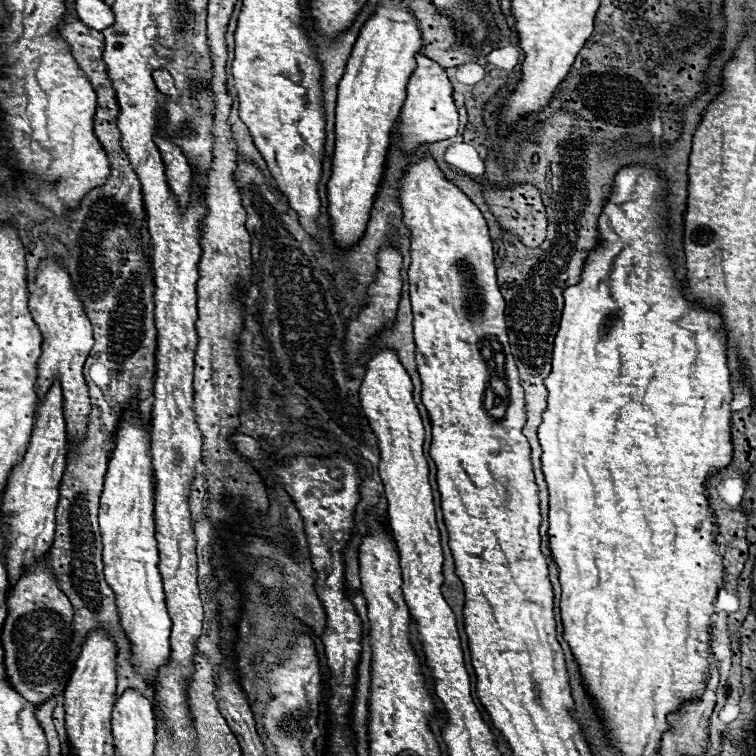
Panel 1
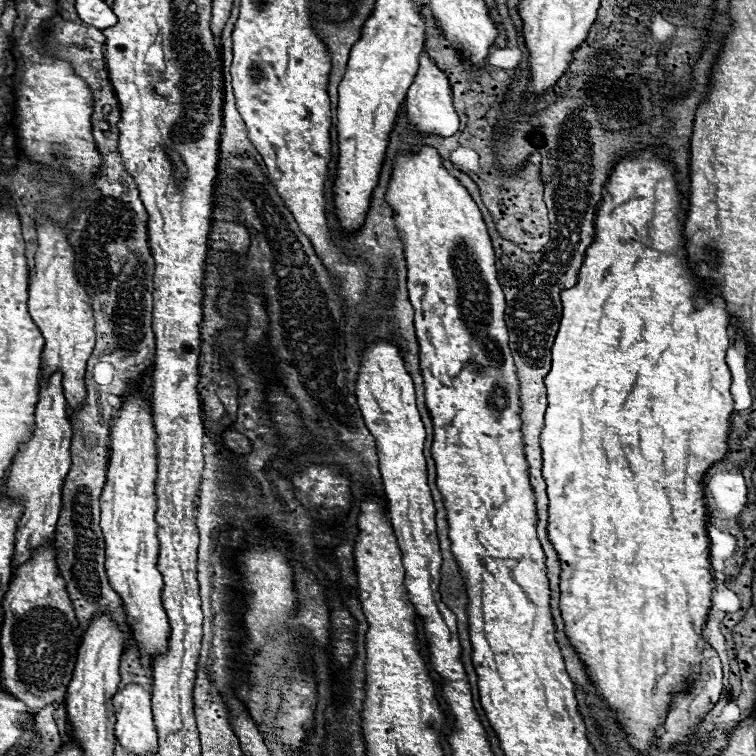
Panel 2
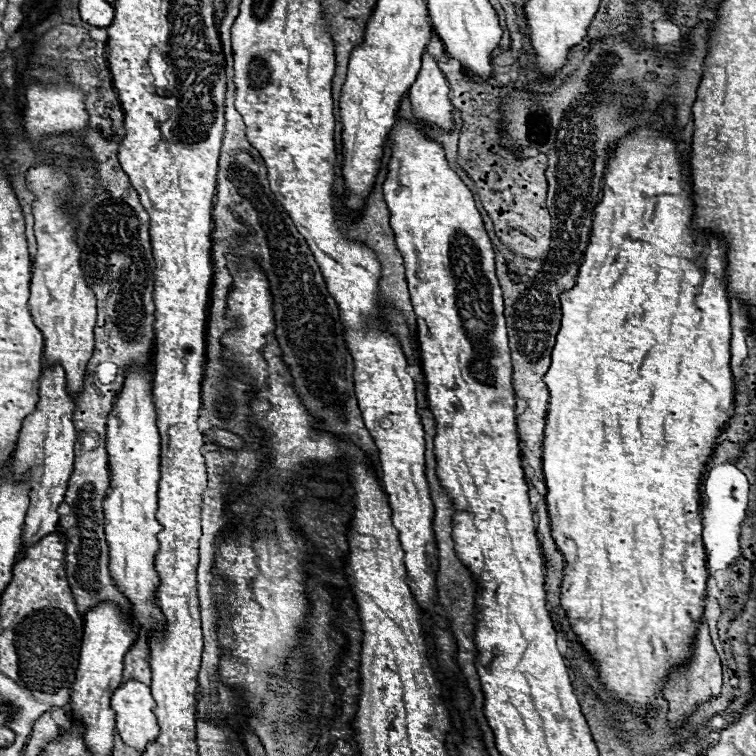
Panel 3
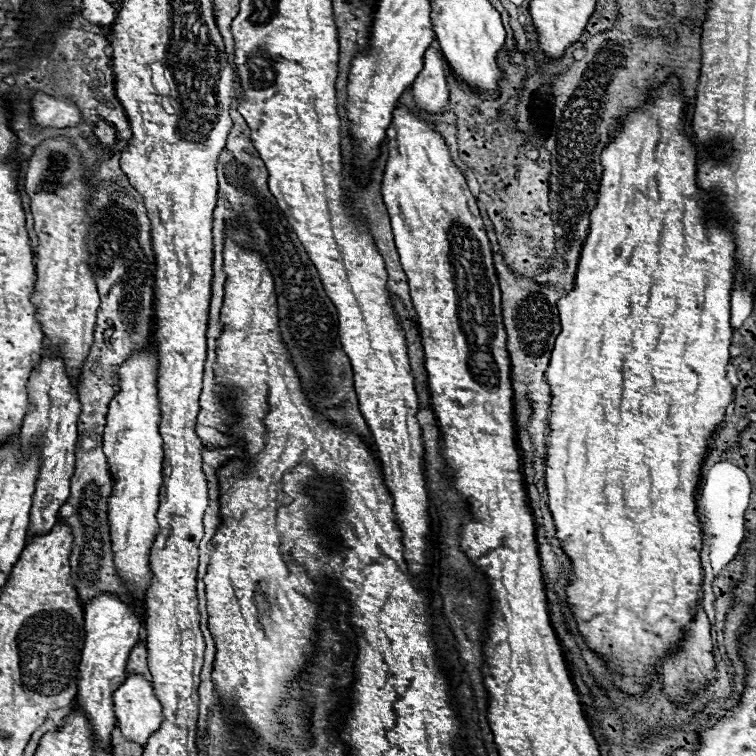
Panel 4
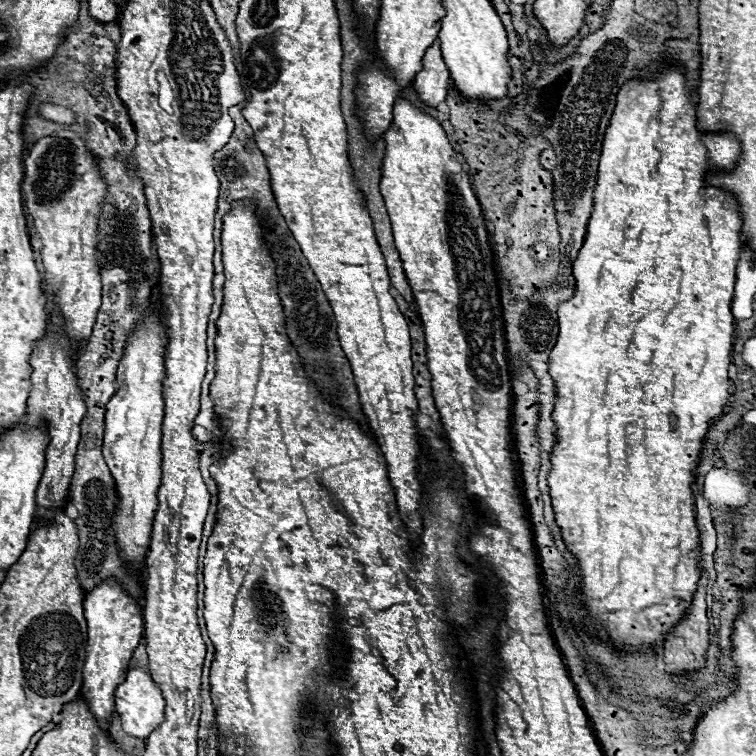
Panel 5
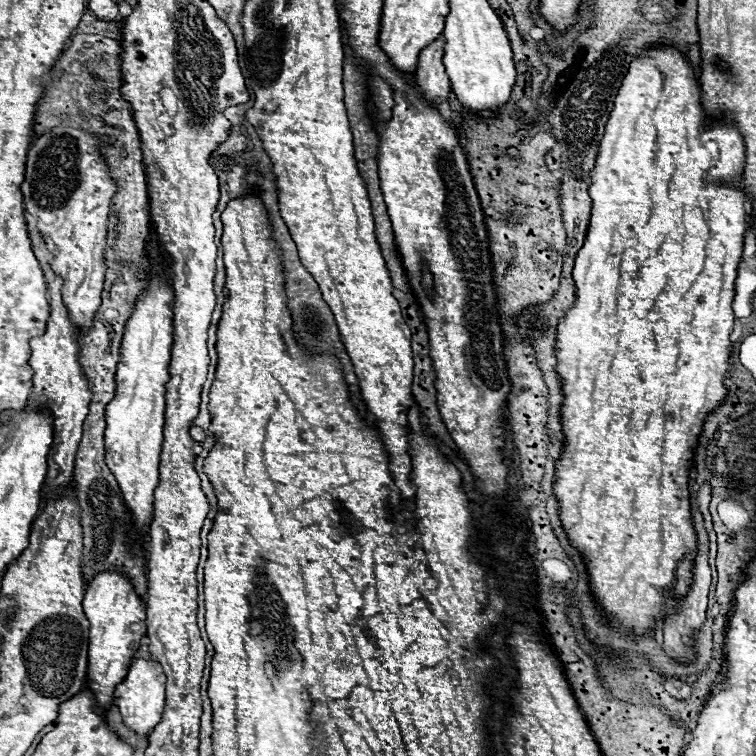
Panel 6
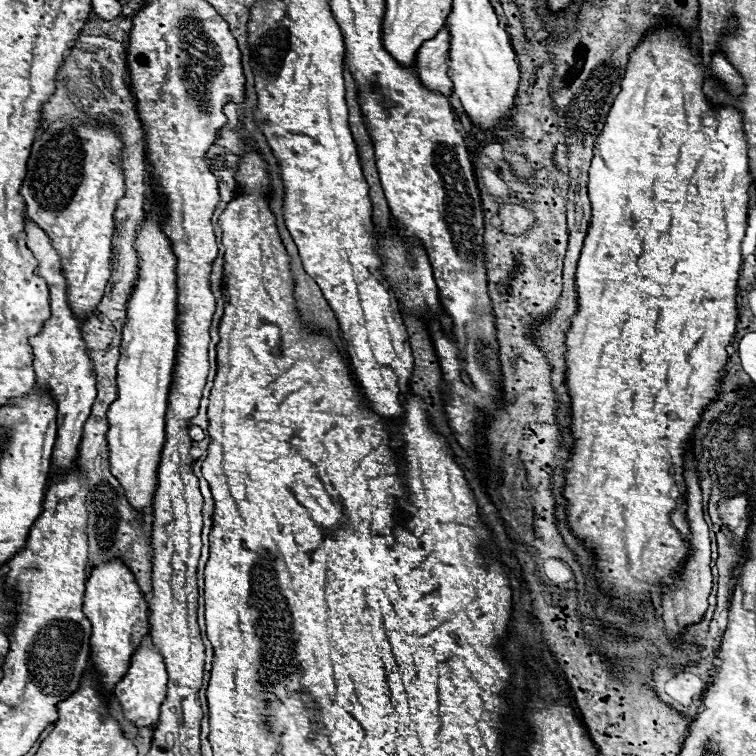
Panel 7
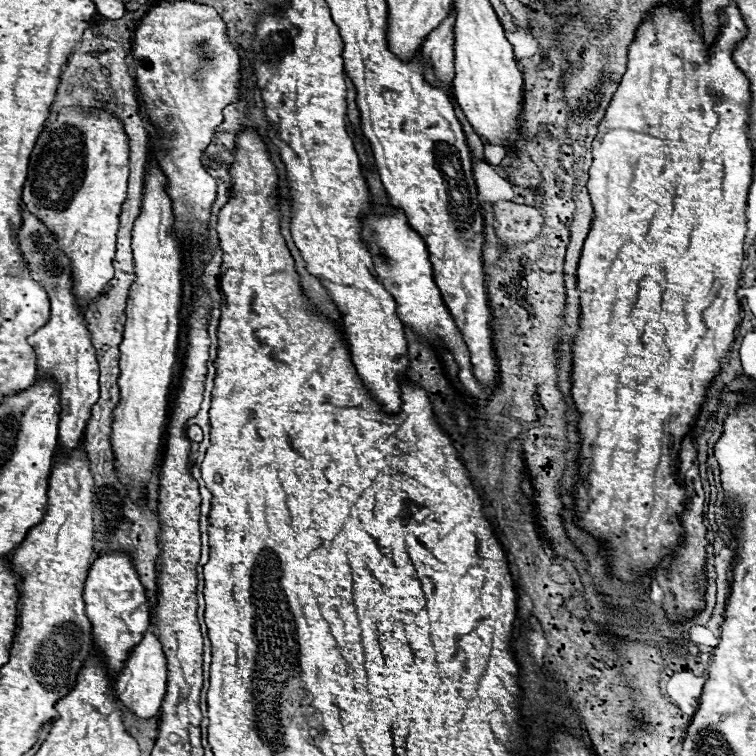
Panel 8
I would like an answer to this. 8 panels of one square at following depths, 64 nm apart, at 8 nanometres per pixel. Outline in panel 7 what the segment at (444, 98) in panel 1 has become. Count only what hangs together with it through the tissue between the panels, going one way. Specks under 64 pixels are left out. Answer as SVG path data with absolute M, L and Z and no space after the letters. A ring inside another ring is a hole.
M442 28L436 38L424 42L416 56L416 70L420 82L428 86L428 90L436 90L438 94L452 94L452 80L448 78L448 46L450 34Z

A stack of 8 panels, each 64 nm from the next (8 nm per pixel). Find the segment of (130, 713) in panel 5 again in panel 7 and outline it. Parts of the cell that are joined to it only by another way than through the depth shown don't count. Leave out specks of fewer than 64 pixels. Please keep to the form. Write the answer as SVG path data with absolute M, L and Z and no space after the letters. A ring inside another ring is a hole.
M146 636L146 642L132 656L132 662L130 662L130 668L128 668L126 676L114 686L114 696L120 702L124 716L134 726L144 728L144 726L154 726L158 722L160 706L166 698L166 682L168 682L168 674L166 674L164 660L162 660L160 652L152 646L150 636Z

